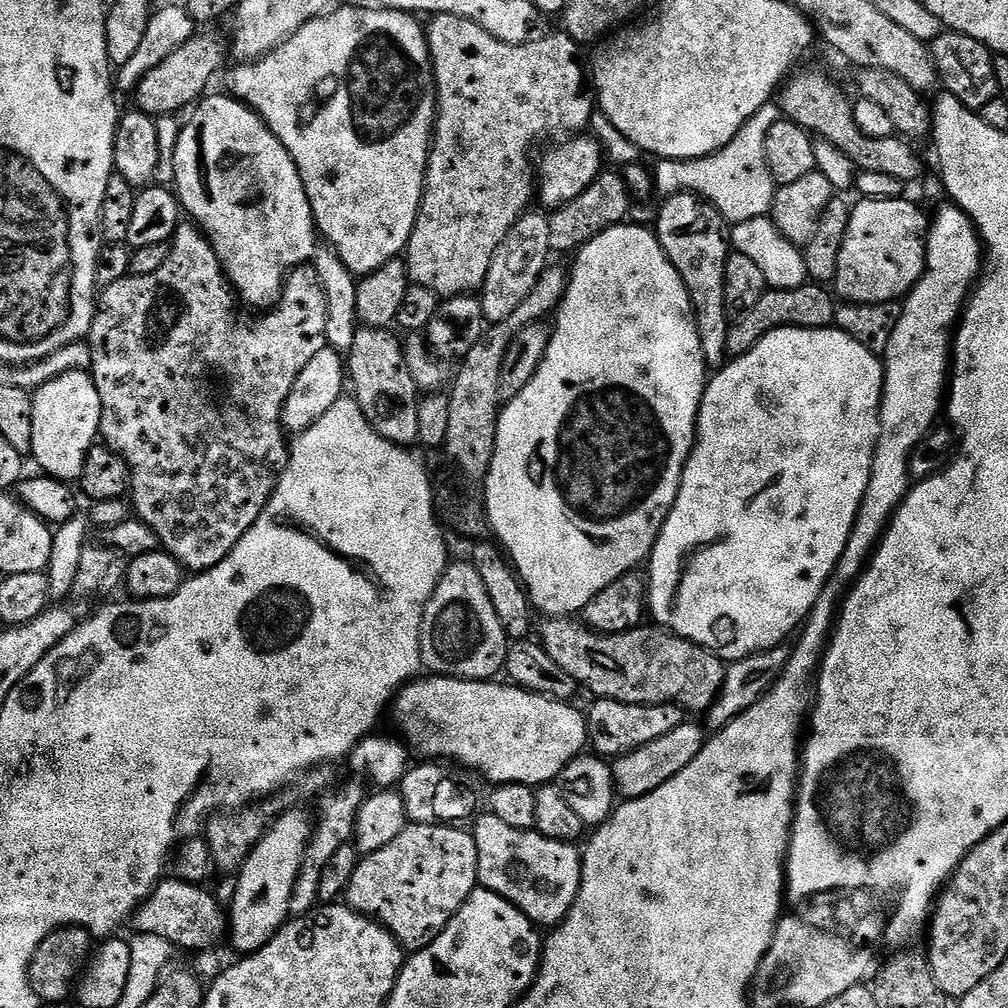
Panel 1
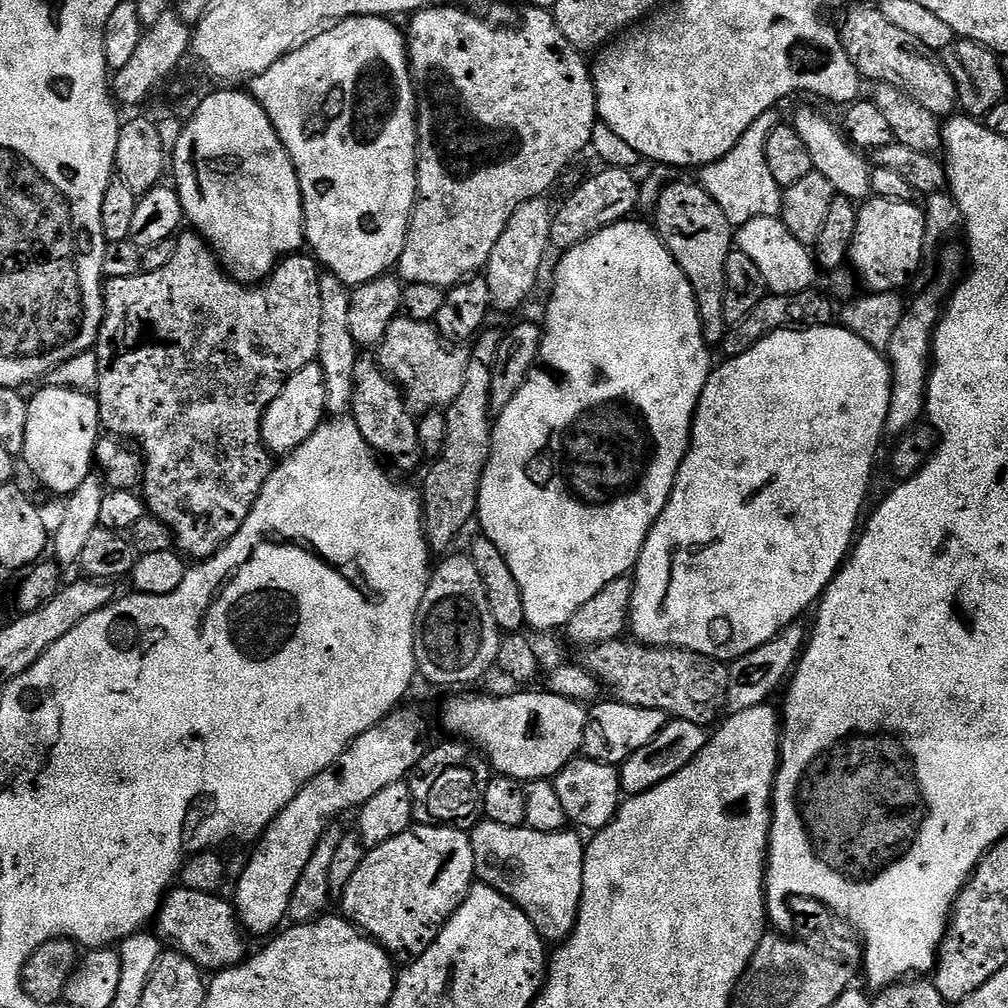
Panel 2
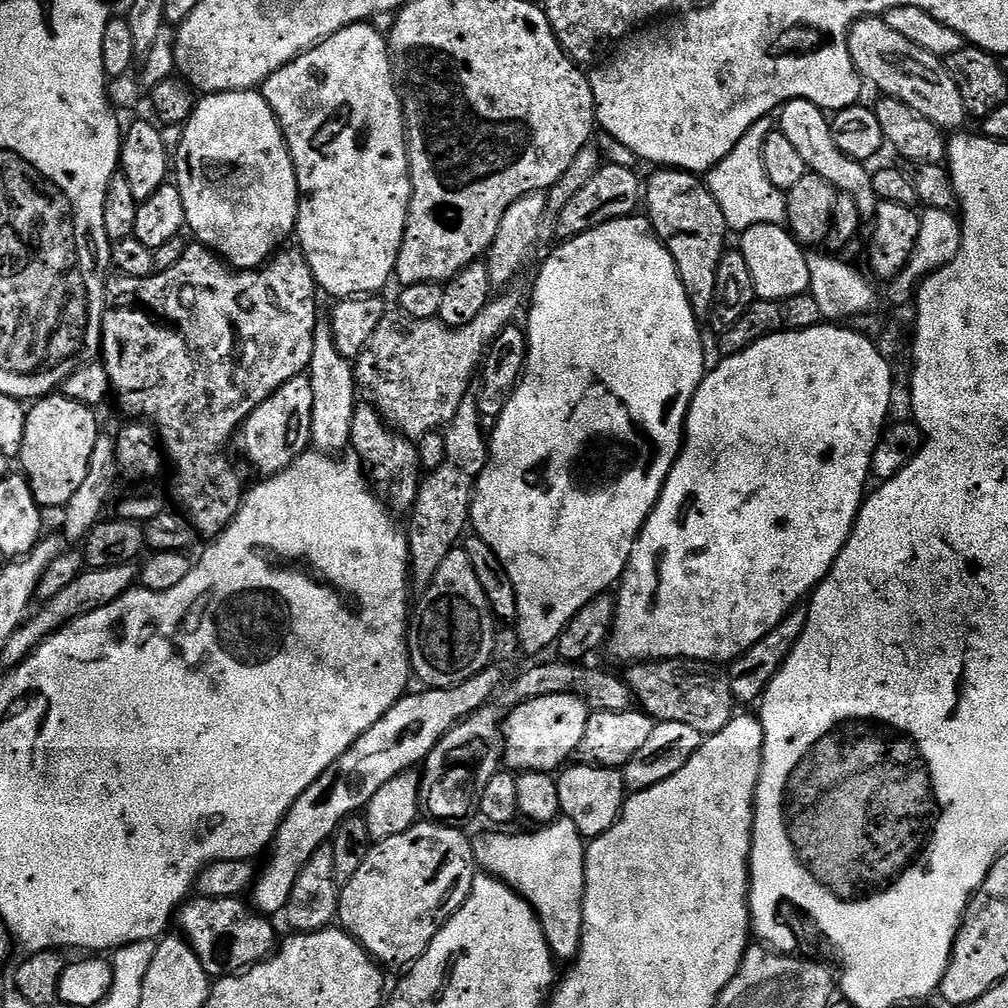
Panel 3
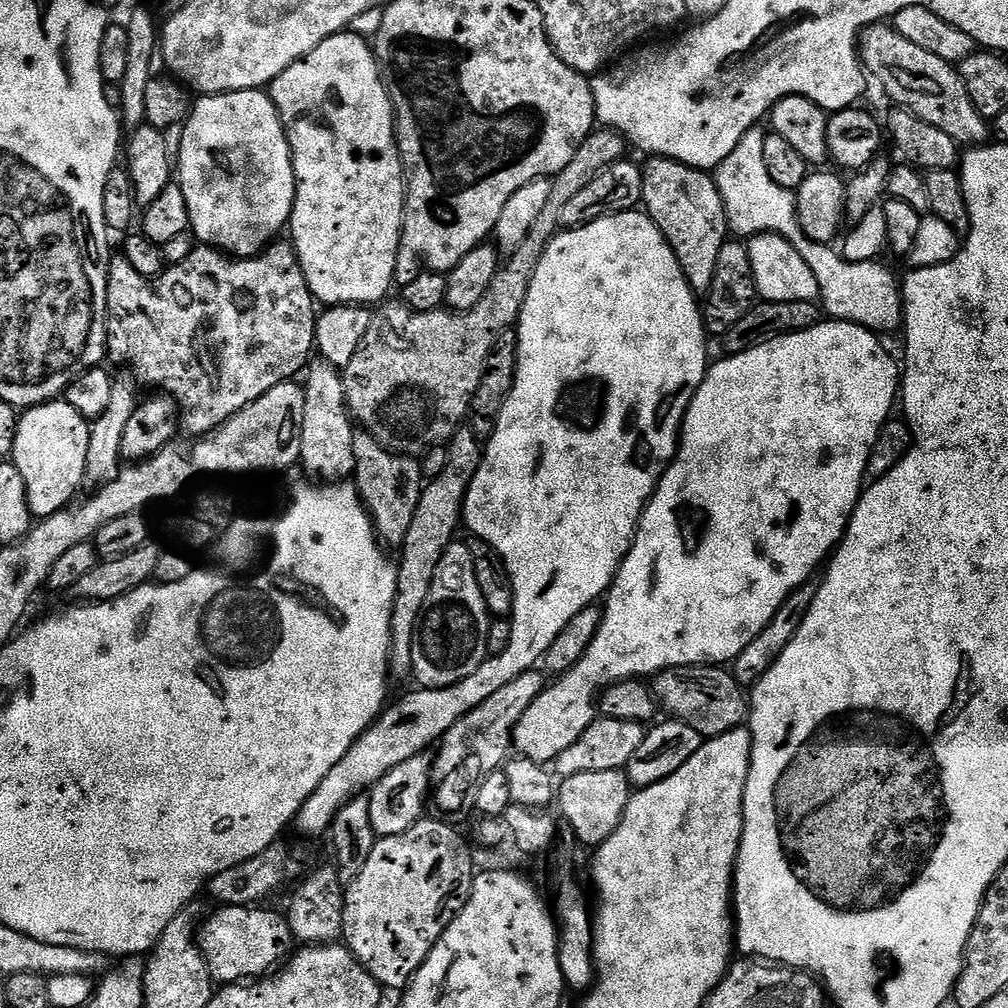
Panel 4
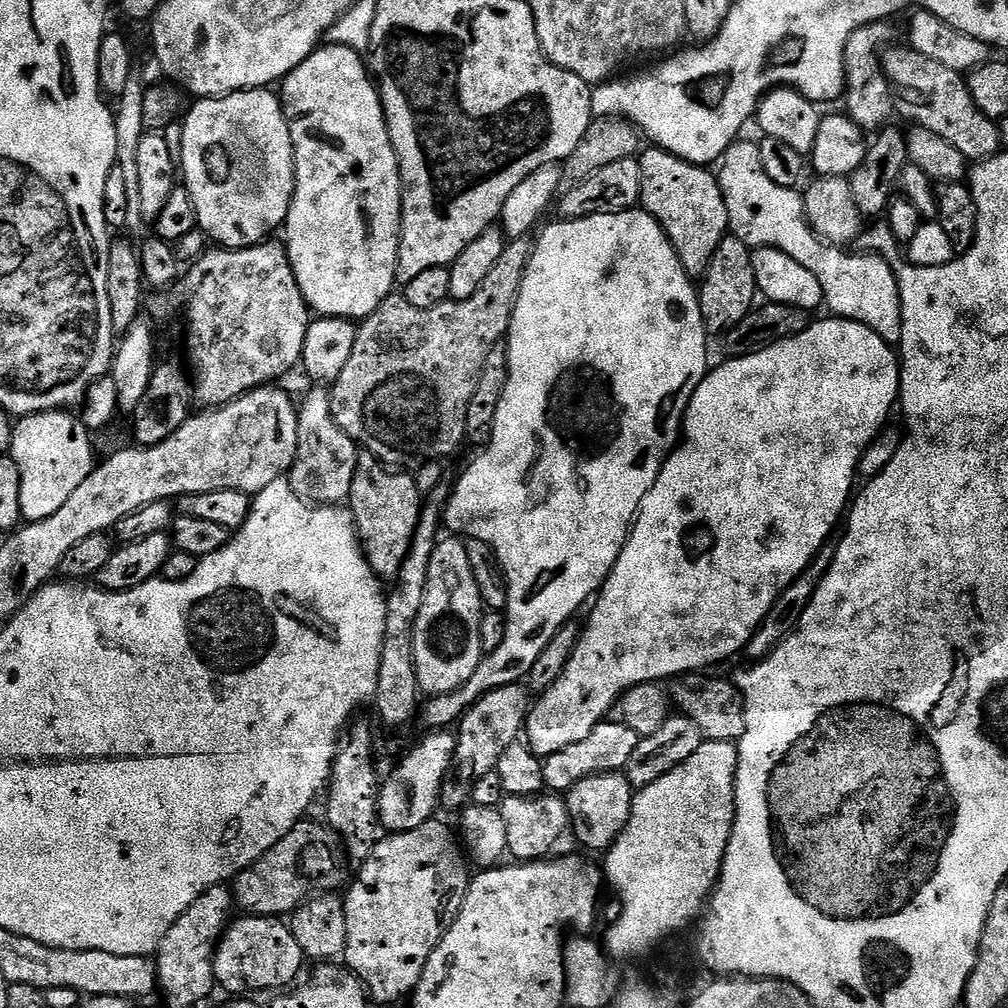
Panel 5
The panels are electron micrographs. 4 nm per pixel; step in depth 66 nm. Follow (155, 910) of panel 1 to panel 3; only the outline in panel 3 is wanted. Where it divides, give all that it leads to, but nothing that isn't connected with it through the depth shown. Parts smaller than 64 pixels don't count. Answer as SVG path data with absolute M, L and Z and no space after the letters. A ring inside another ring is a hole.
M197 895L179 909L178 924L183 939L202 962L209 977L234 976L267 960L277 947L276 928L269 917L253 910L243 899L218 898L211 900Z

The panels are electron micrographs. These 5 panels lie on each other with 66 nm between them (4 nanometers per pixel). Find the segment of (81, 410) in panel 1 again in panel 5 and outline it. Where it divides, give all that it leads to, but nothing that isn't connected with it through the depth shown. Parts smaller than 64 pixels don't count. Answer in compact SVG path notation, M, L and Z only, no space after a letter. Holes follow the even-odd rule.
M68 410L35 412L33 416L21 416L15 421L10 455L20 471L20 514L25 521L50 518L50 514L55 514L69 500L70 494L86 482L93 470L93 437L83 419L72 415L76 414Z

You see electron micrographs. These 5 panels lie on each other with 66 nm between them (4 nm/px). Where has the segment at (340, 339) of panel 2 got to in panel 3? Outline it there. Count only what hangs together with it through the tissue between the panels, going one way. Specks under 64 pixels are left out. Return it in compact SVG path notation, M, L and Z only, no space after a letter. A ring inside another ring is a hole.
M317 319L314 354L308 363L306 375L314 386L312 444L315 451L325 454L343 453L349 447L352 438L352 419L358 403L358 397L356 397L358 385L353 361L338 350L334 342L331 323L327 319Z

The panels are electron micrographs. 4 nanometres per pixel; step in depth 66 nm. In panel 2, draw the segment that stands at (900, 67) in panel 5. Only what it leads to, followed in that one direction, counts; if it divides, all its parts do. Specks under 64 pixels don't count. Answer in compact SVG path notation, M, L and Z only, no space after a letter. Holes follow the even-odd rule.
M860 4L857 8L850 8L843 13L844 21L839 21L838 31L846 54L853 66L860 71L861 77L865 81L872 80L871 82L901 88L935 116L951 117L957 111L958 101L954 78L950 78L950 70L946 70L943 59L922 46L918 38L913 38L898 26L892 25L890 18L886 18L879 7L872 5L871 8L868 4Z

